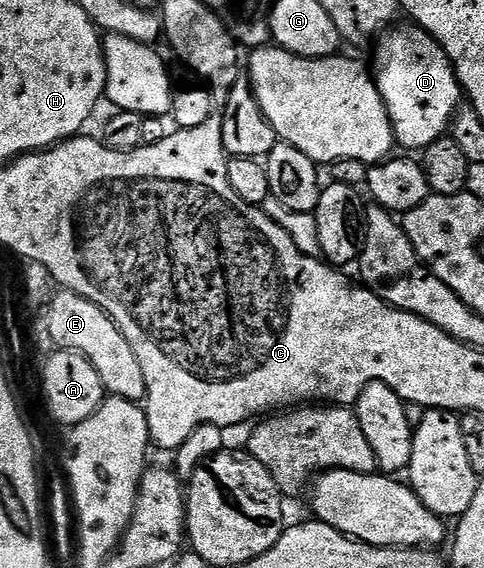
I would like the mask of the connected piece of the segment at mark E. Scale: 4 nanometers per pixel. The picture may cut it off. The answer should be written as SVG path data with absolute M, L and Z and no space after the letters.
M63 290L52 297L46 315L52 343L60 350L76 350L85 356L89 364L97 368L97 376L101 376L104 391L108 395L137 403L146 399L145 372L141 372L141 364L137 364L133 348L129 348L129 340L121 336L117 324L113 324L111 317L100 306L71 290Z

